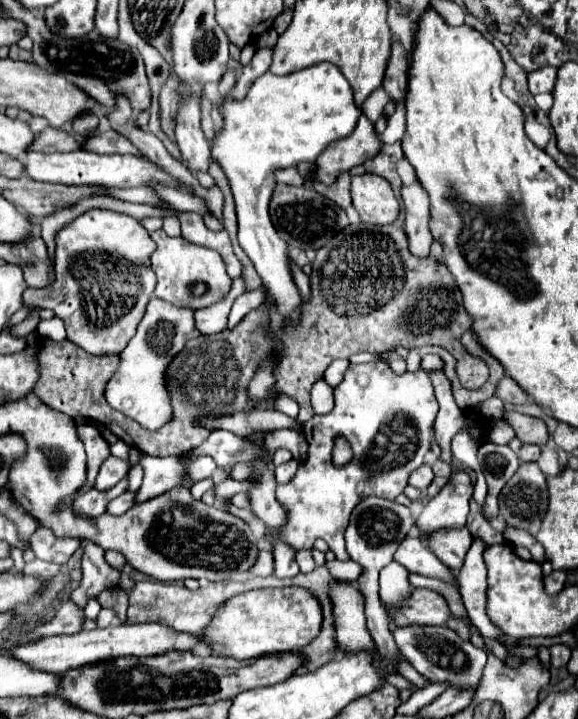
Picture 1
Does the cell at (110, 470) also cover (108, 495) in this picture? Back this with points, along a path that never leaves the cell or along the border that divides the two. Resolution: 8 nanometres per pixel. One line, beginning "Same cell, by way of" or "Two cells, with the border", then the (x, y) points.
Two cells, with the border (94, 487), (102, 491), (110, 490), (121, 478), (128, 475)

